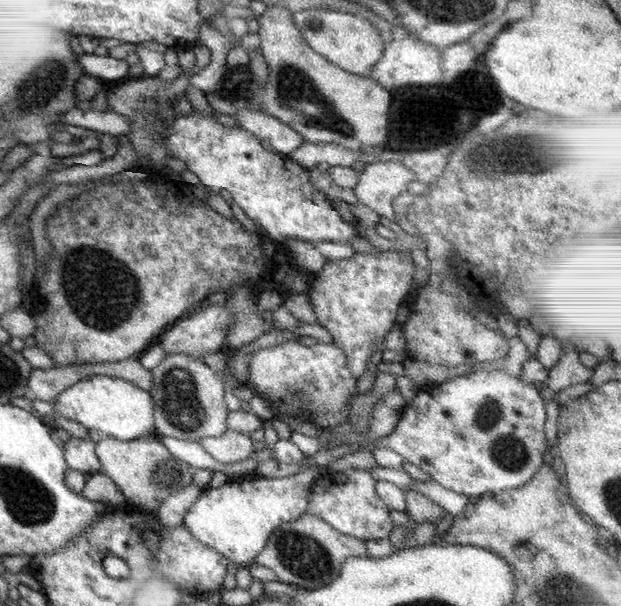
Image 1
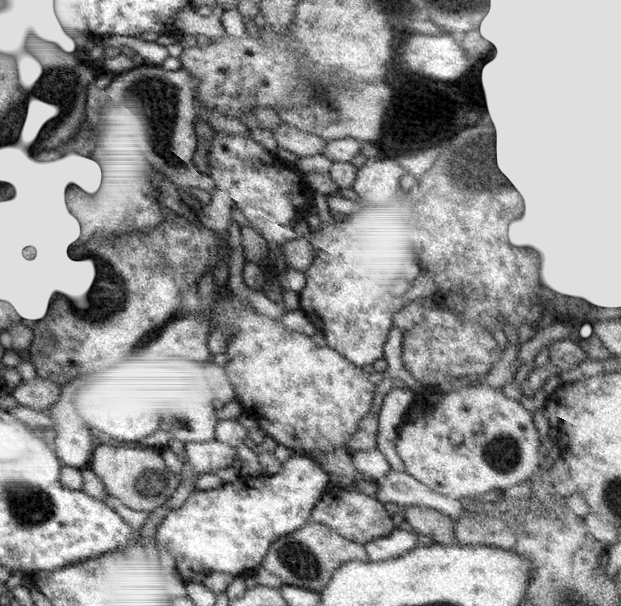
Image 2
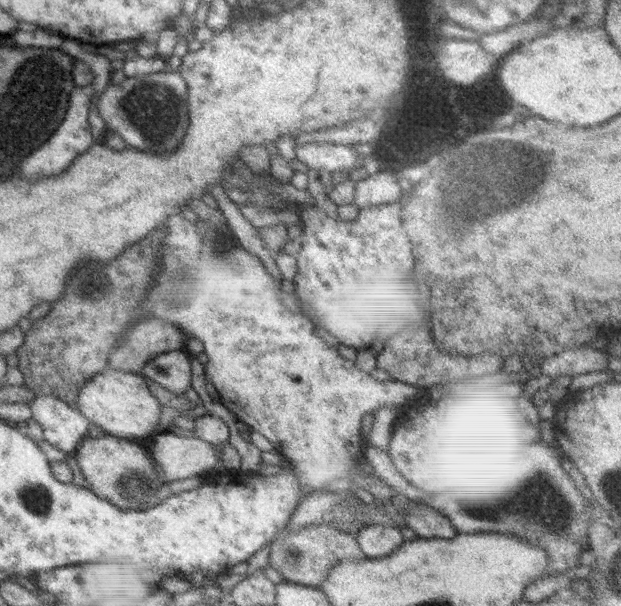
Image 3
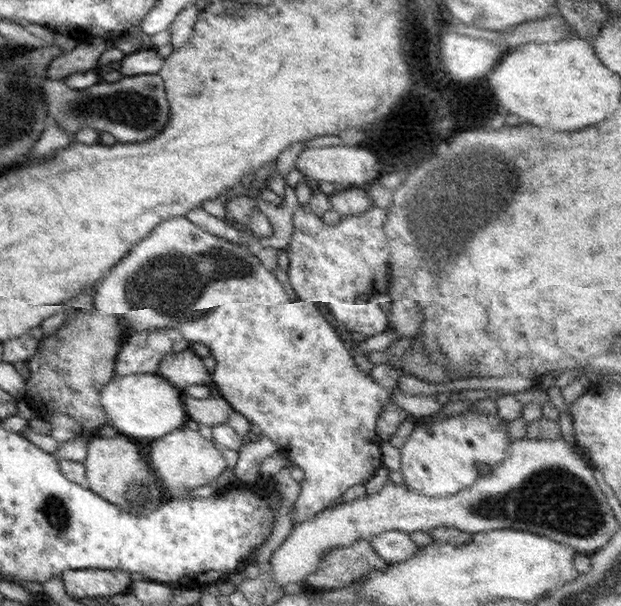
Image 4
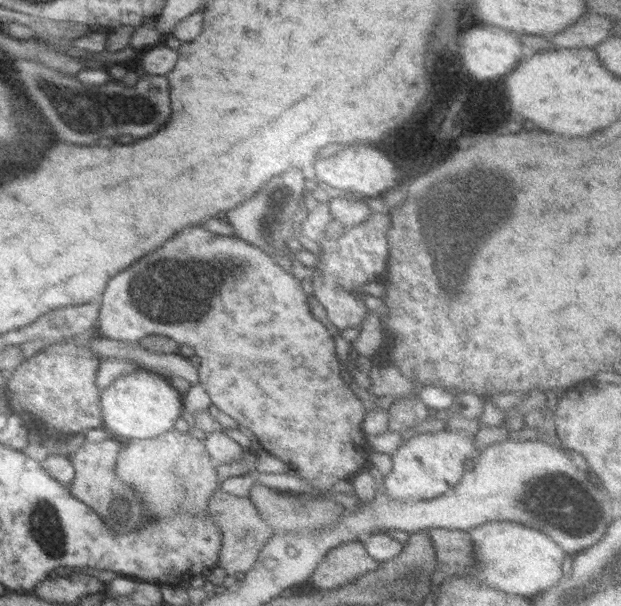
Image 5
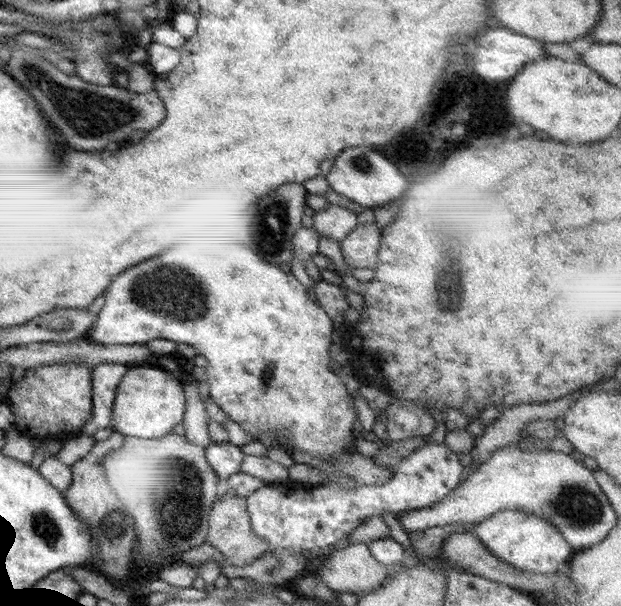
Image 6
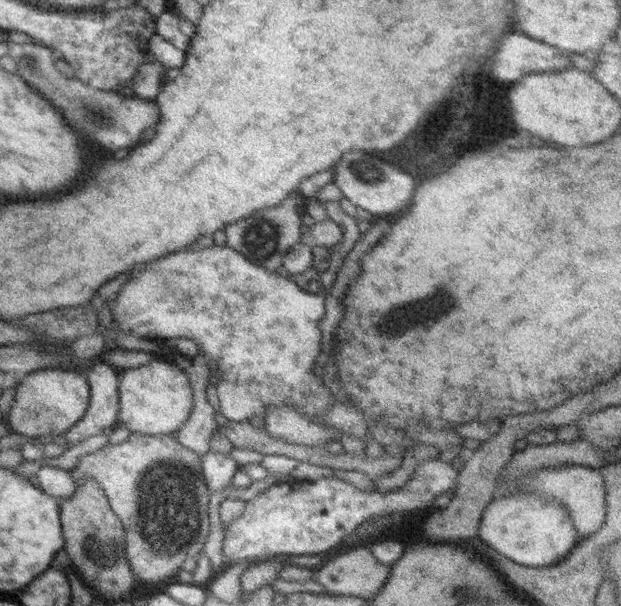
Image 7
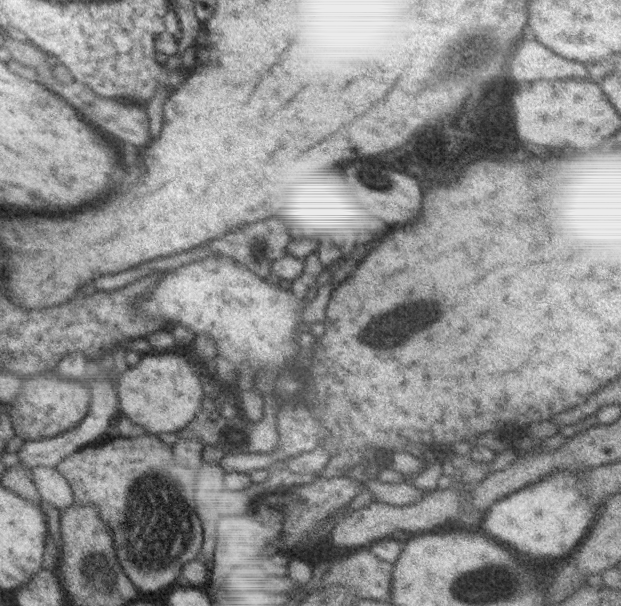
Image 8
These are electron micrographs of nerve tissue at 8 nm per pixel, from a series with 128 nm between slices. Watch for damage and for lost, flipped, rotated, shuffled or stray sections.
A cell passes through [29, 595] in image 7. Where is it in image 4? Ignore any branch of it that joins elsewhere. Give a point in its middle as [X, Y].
[79, 583]

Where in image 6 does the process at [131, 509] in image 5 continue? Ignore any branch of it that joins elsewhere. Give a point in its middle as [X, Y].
[110, 528]

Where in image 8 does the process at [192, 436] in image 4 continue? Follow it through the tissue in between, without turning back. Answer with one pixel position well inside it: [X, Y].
[146, 500]

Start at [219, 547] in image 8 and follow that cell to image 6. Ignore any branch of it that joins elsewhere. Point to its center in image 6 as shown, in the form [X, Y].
[287, 516]

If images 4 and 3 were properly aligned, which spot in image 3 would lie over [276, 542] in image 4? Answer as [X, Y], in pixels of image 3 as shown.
[264, 542]

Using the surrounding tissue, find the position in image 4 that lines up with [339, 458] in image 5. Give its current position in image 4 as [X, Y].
[351, 458]

